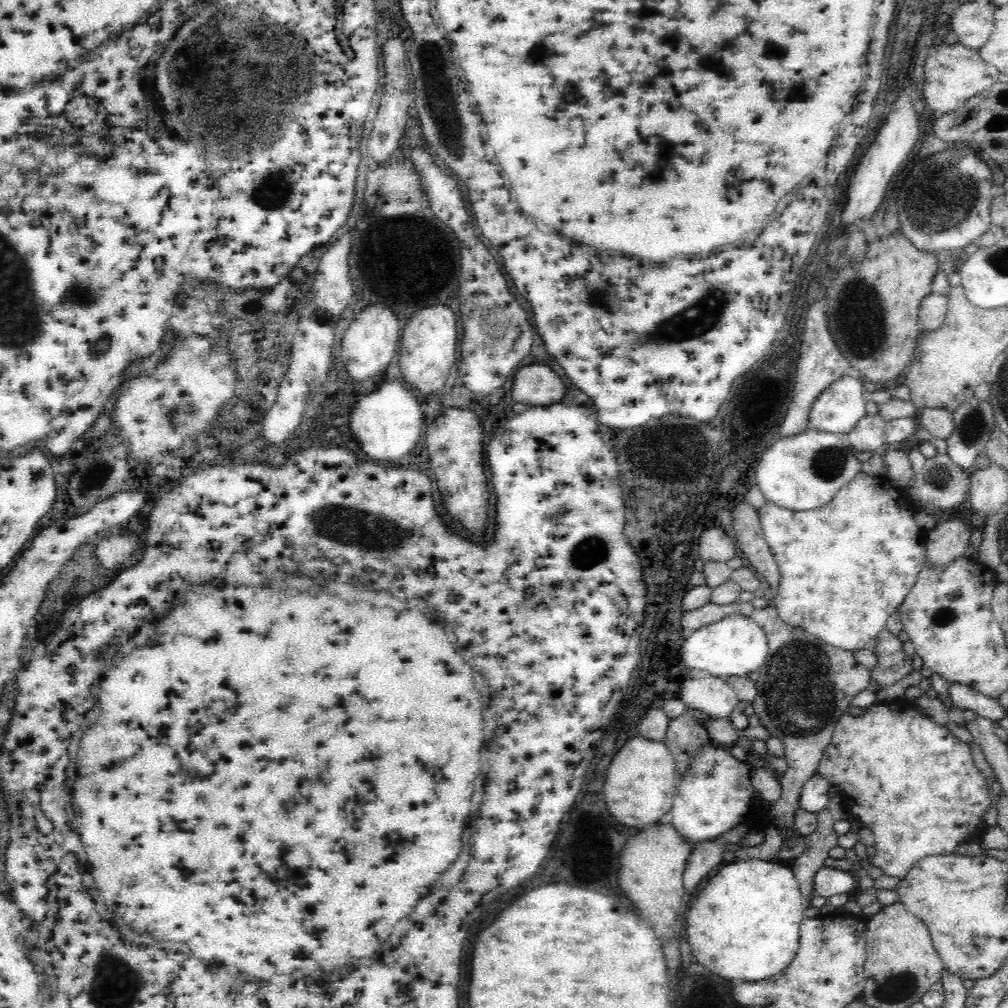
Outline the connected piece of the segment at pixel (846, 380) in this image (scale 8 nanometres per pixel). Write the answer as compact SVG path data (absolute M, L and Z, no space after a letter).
M849 373L832 381L813 400L809 410L809 428L832 432L833 434L847 434L858 424L858 421L867 415L864 392L868 389L865 380L854 373Z

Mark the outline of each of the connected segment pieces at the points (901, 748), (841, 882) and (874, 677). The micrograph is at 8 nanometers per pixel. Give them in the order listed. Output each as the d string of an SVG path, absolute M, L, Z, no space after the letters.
M886 703L872 704L866 708L863 714L852 715L852 712L844 712L836 721L834 734L824 751L822 760L817 766L819 772L830 785L842 788L840 795L844 802L848 816L856 818L862 827L869 828L873 832L874 847L876 853L870 859L874 866L879 866L884 871L883 874L903 879L910 872L918 859L932 855L947 855L954 852L954 848L960 843L969 840L977 840L982 832L991 824L991 813L994 808L996 794L986 786L985 779L980 775L980 771L974 765L974 759L970 753L970 745L966 744L956 736L951 734L947 726L936 725L929 716L923 715L918 709L908 708L908 706L886 706Z
M826 866L818 869L814 876L816 894L827 899L834 894L848 893L856 883L857 877L854 871L841 871Z
M884 629L877 636L877 643L872 646L876 655L876 665L871 668L869 688L880 690L883 686L894 684L912 672L914 655L909 655L902 649L902 642L898 635L892 634L889 629Z

